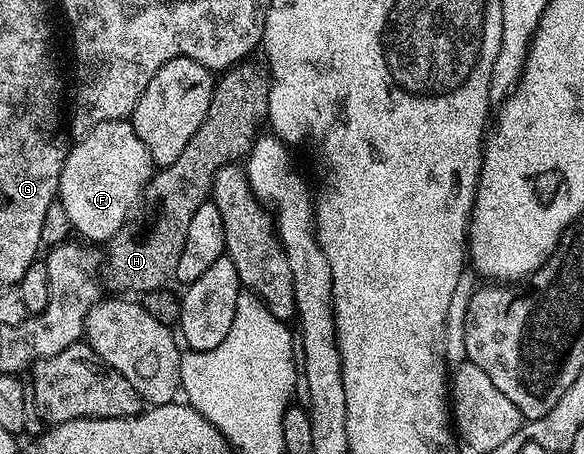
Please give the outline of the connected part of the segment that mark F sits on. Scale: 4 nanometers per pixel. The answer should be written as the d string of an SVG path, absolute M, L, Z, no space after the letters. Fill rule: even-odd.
M126 118L97 124L81 138L83 140L75 148L71 147L67 151L64 170L60 174L58 200L61 201L67 212L71 229L75 233L78 231L83 236L79 236L83 241L99 240L99 242L105 242L128 223L131 219L130 211L137 206L138 199L140 201L143 199L146 186L150 183L152 175L152 161L144 142L140 142L133 123Z

